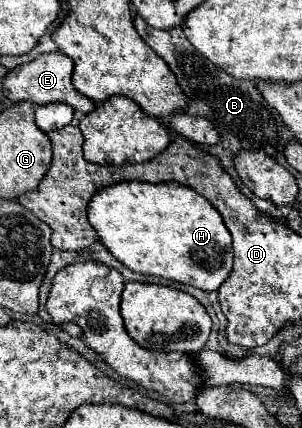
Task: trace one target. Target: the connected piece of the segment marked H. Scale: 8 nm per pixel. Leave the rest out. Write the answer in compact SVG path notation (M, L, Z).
M121 182L99 190L89 202L89 222L97 230L107 250L127 268L139 274L153 274L181 284L191 284L203 292L219 290L233 266L231 234L213 204L193 188L179 182Z

